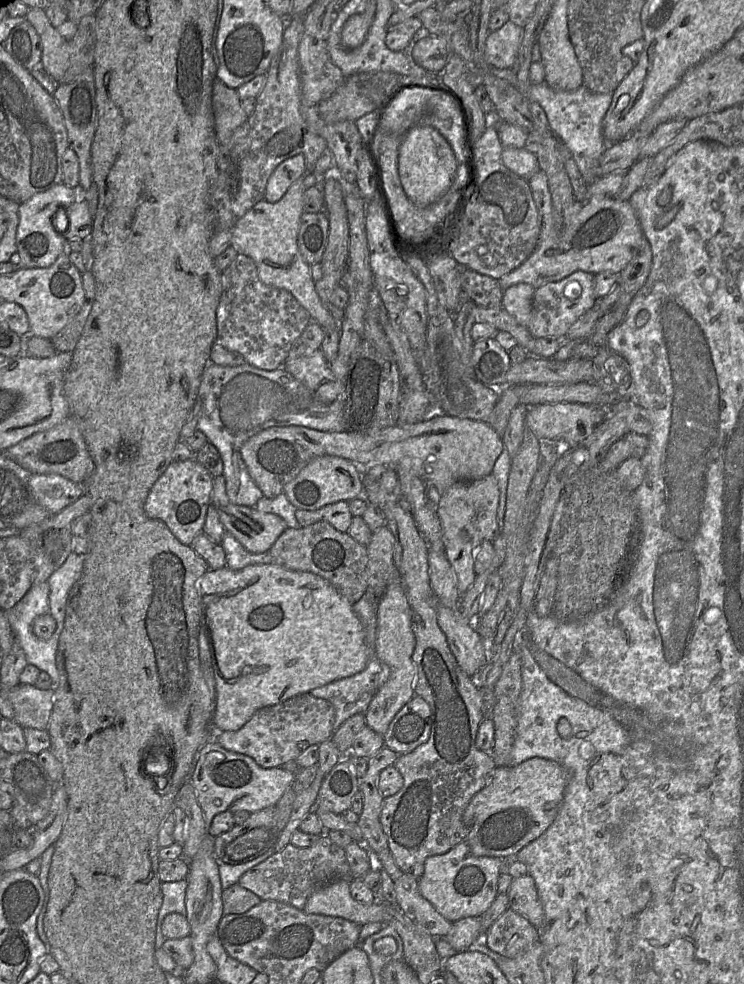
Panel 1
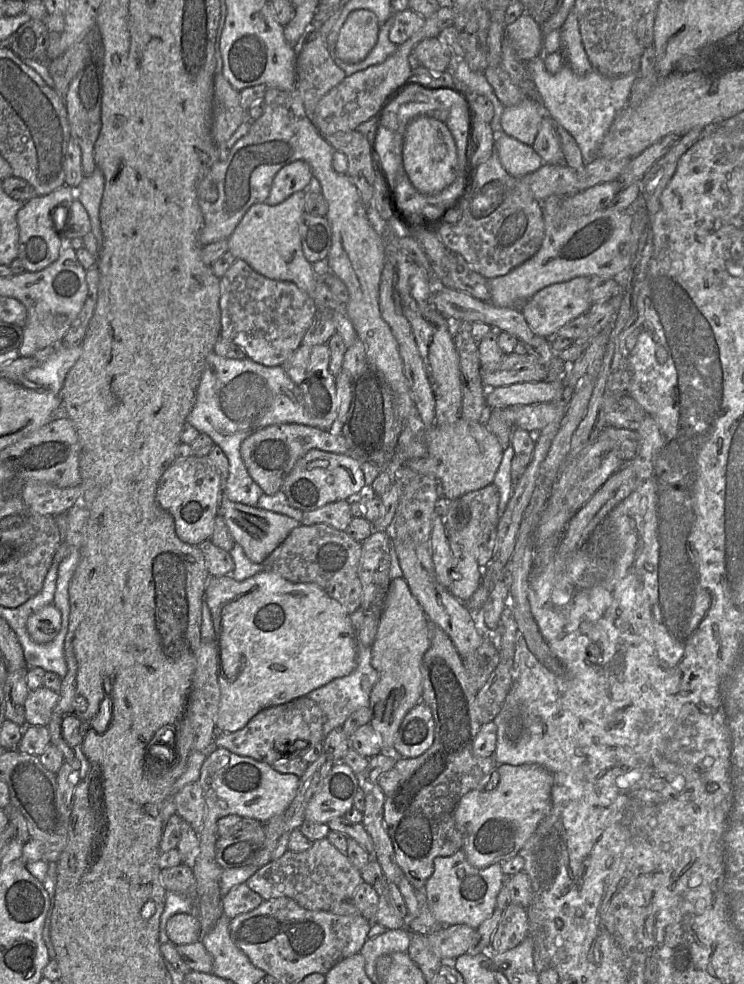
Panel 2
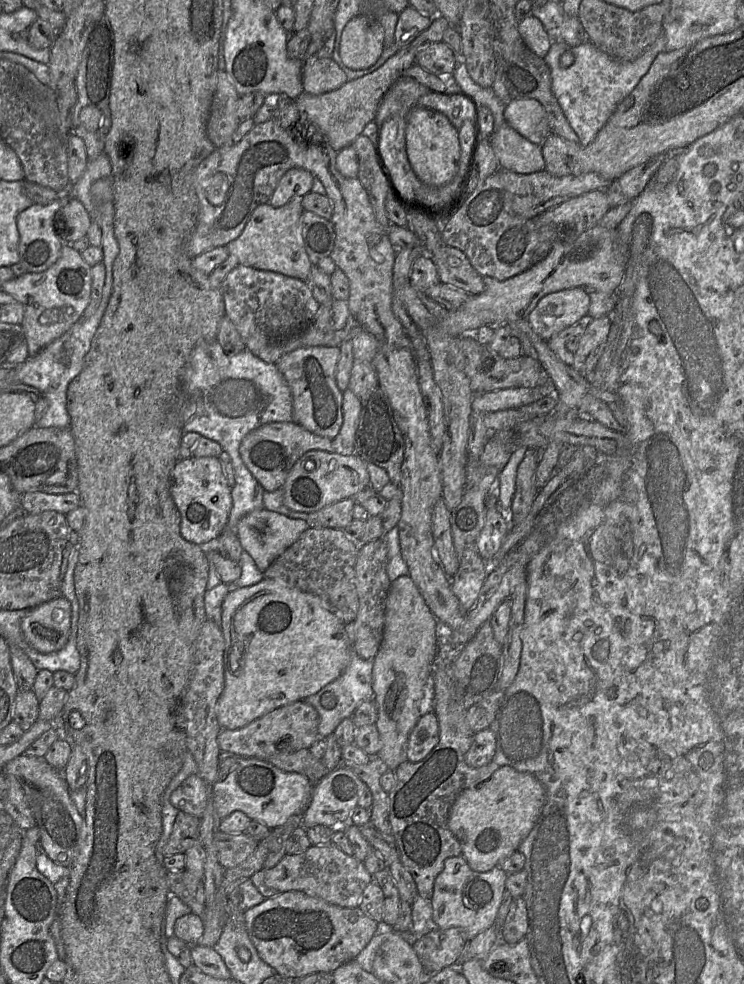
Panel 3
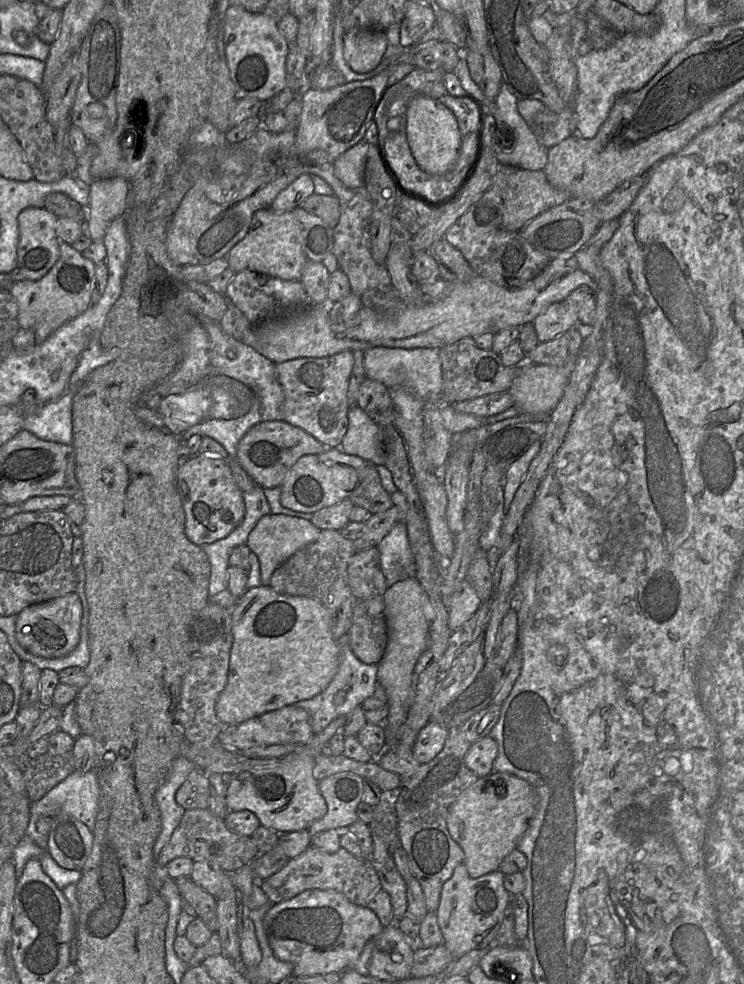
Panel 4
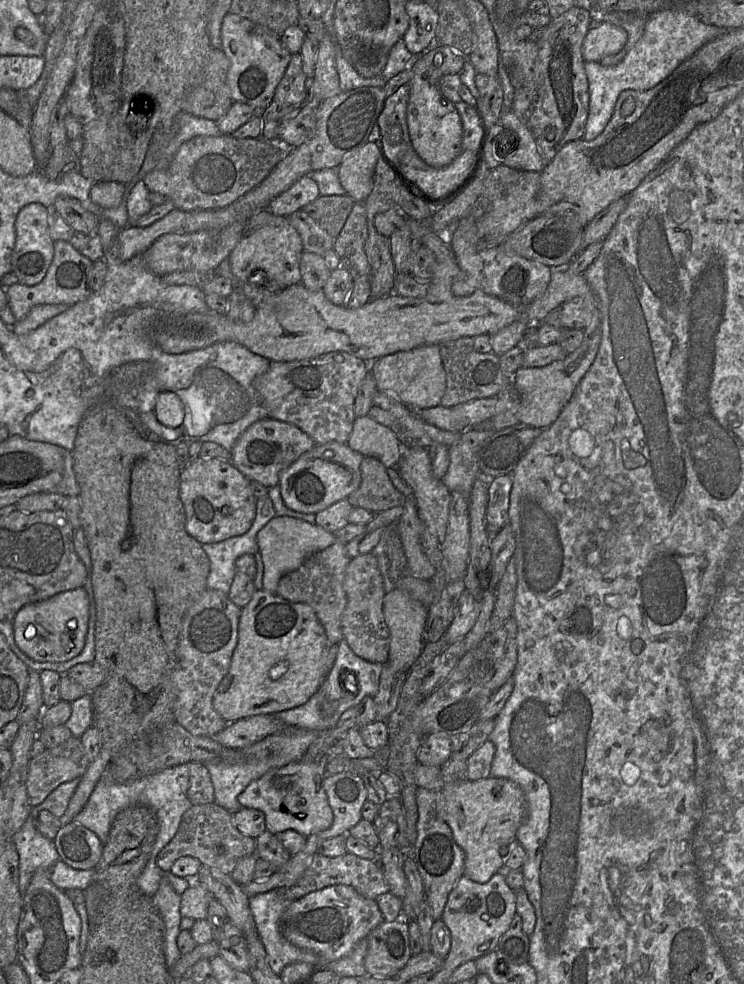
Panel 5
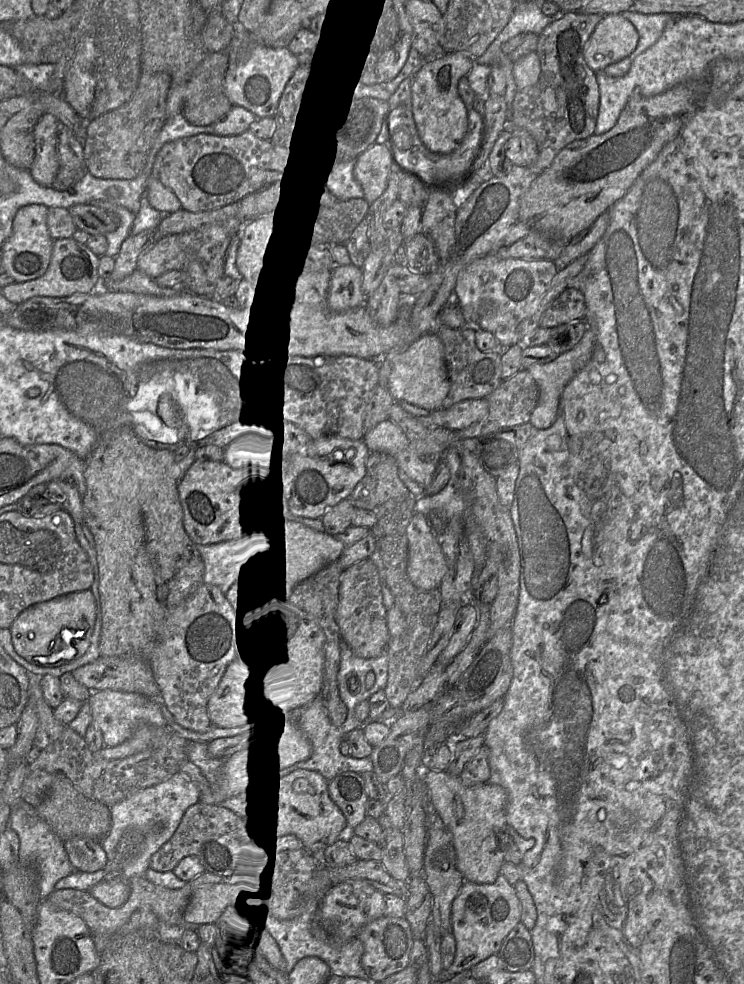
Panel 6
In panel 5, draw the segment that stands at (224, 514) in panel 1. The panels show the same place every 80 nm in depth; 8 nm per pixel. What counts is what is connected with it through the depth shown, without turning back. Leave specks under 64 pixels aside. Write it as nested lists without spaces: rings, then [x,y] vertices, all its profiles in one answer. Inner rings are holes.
[[[275,516],[257,533],[256,540],[264,565],[263,590],[276,594],[278,583],[285,574],[299,568],[311,554],[334,544],[338,537],[316,524],[293,517]]]

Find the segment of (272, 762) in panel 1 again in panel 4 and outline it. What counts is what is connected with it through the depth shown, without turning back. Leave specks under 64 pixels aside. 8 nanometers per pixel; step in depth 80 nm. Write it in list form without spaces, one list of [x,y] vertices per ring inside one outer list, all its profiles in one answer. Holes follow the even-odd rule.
[[[289,705],[236,725],[225,726],[218,736],[218,741],[226,747],[246,750],[260,746],[308,743],[314,735],[309,713],[295,705]]]

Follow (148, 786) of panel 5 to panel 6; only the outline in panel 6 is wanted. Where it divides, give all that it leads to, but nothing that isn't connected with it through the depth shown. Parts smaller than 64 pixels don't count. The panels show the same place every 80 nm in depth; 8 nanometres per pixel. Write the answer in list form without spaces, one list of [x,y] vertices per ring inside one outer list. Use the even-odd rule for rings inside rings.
[[[179,770],[169,779],[152,787],[145,788],[132,796],[111,806],[112,826],[109,833],[102,838],[101,844],[107,853],[109,862],[116,859],[116,847],[123,831],[127,827],[134,827],[144,833],[144,842],[141,851],[133,858],[123,861],[121,865],[121,876],[126,880],[137,876],[144,877],[150,860],[179,827],[186,810],[201,800],[198,786],[191,780],[188,774]]]

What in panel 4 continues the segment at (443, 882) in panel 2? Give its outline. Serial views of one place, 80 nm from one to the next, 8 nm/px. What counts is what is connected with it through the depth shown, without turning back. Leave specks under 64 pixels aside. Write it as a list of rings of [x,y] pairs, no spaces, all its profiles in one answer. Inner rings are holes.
[[[462,863],[444,883],[435,914],[444,937],[443,944],[454,960],[474,949],[490,949],[496,946],[497,932],[511,902],[511,895],[504,887],[504,876],[500,870],[496,870],[479,878],[471,878]]]

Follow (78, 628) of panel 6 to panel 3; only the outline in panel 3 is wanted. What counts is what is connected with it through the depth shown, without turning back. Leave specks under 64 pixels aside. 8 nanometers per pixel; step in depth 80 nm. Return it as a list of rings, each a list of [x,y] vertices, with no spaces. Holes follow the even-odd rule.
[[[63,596],[31,609],[21,621],[26,643],[40,653],[61,650],[71,630],[71,603]]]

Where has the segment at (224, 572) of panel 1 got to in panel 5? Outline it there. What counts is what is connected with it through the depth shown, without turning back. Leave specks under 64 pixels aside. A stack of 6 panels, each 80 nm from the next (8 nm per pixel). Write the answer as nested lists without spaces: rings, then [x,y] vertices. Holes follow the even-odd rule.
[[[263,589],[256,590],[250,602],[241,609],[238,641],[227,675],[219,684],[213,707],[228,723],[256,715],[275,715],[305,704],[315,695],[329,673],[328,641],[325,630],[308,604],[294,603]]]

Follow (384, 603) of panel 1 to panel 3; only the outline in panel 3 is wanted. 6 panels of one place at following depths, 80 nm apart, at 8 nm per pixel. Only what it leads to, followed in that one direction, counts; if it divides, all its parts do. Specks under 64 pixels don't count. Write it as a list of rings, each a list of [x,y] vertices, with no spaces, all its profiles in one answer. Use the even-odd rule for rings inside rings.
[[[401,576],[392,581],[385,601],[383,639],[372,660],[373,699],[378,709],[375,725],[382,742],[377,756],[392,771],[408,761],[407,743],[421,717],[420,703],[437,655],[439,636],[440,625],[411,577]]]

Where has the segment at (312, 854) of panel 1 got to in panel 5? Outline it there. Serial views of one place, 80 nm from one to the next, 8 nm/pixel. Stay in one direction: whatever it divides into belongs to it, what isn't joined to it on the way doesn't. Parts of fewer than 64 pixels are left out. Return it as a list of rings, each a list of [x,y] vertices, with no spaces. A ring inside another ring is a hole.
[[[349,852],[338,857],[327,857],[323,854],[316,853],[313,856],[310,866],[293,885],[276,889],[276,891],[284,900],[295,901],[311,892],[333,885],[351,886],[365,898],[374,900],[384,893],[389,893],[389,885],[384,879],[377,861],[363,859]]]

